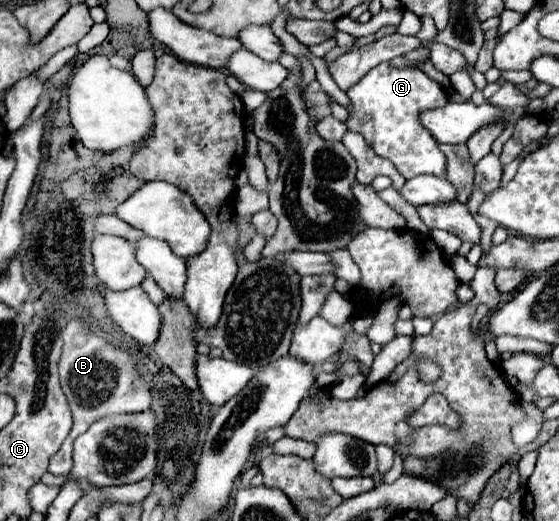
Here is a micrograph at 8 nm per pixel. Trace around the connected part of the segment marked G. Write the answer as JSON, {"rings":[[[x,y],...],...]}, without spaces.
{"rings":[[[390,63],[370,69],[352,89],[346,93],[352,101],[348,129],[364,135],[376,155],[390,159],[404,179],[412,179],[422,173],[444,177],[446,159],[438,149],[434,137],[420,125],[418,111],[442,107],[448,101],[446,91],[418,67],[392,67]]]}

